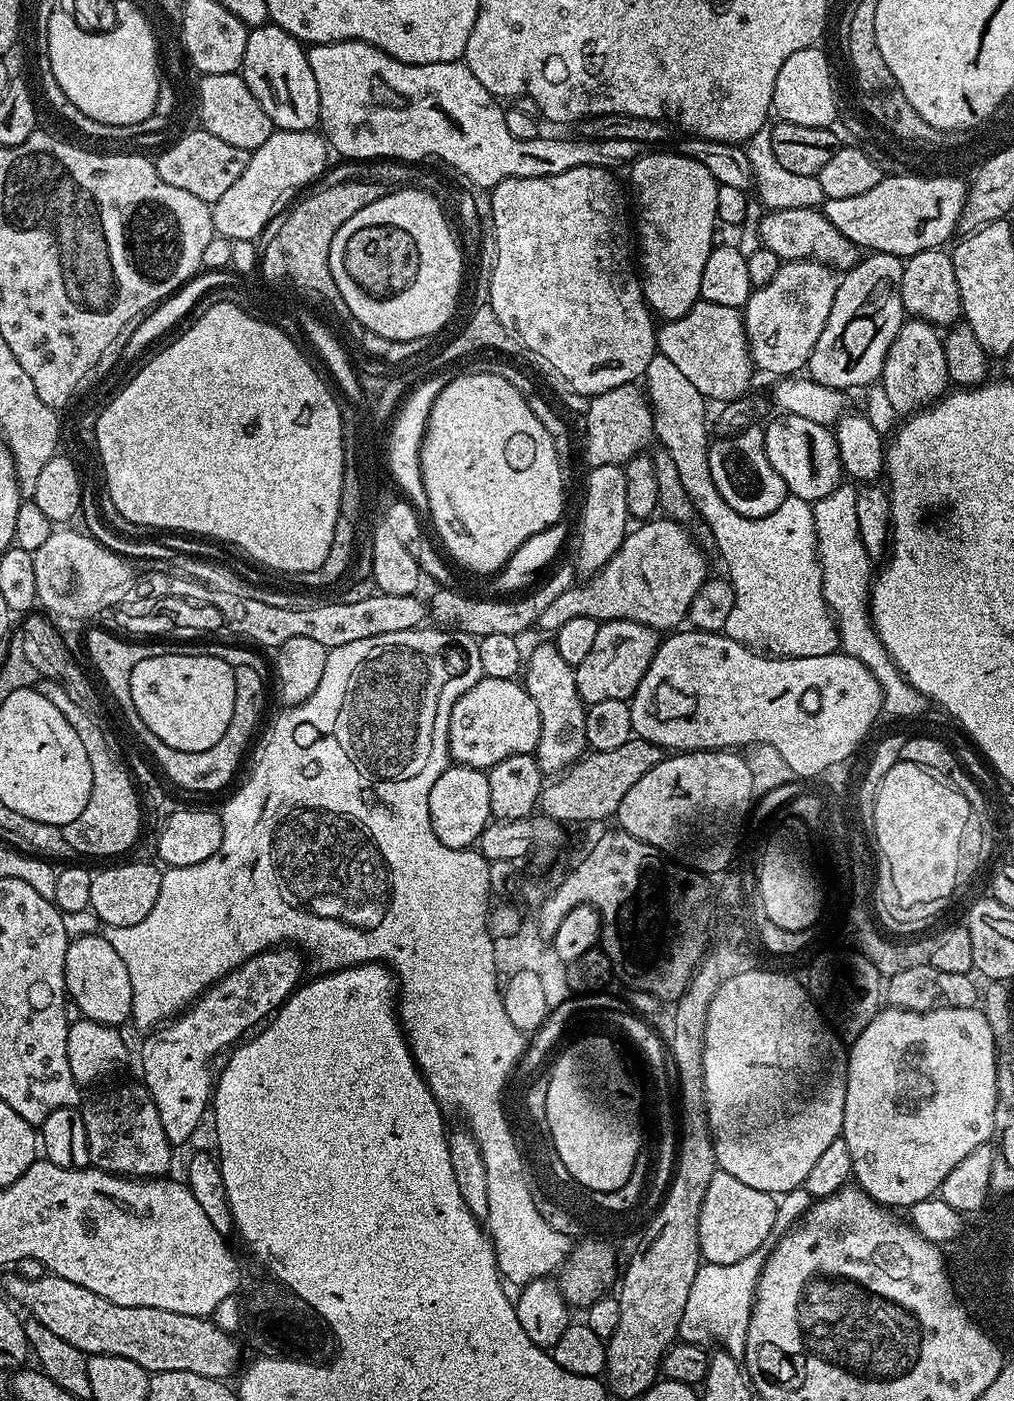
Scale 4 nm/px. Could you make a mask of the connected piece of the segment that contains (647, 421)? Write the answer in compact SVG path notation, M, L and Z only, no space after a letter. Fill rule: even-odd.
M635 383L623 384L614 390L591 397L588 404L588 445L584 452L589 465L625 465L633 456L641 455L648 443L653 443L652 405L648 397Z

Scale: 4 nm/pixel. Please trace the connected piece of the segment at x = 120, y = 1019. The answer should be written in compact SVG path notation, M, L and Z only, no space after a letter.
M103 934L95 936L77 936L69 939L66 950L66 966L64 967L64 986L69 1001L76 1003L79 1015L85 1020L111 1026L128 1024L132 1015L132 991L130 990L130 974L126 974L126 965L122 963L121 956L110 946Z

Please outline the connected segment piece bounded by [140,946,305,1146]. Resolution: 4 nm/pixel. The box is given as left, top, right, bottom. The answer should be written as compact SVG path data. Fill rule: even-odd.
M277 946L267 952L252 956L242 966L226 974L219 982L212 984L194 1003L188 1005L179 1016L151 1029L140 1048L140 1068L144 1071L142 1083L158 1106L162 1130L173 1146L184 1144L200 1128L210 1108L214 1091L212 1059L220 1051L231 1049L245 1035L247 1028L263 1025L279 1009L280 1005L296 991L304 972L305 957L295 947Z

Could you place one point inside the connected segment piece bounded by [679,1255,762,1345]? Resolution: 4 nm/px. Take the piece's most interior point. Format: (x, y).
(706, 1312)

